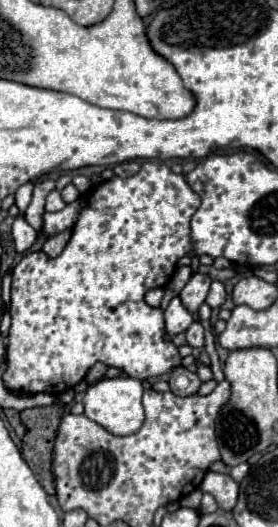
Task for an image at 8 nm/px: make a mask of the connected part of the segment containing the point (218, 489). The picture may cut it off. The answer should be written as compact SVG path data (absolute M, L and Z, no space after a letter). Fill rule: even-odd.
M209 472L207 474L207 484L205 480L201 482L201 490L209 492L215 496L219 508L223 510L233 510L237 504L237 496L239 496L239 484L229 476L229 474L217 474L217 472Z

